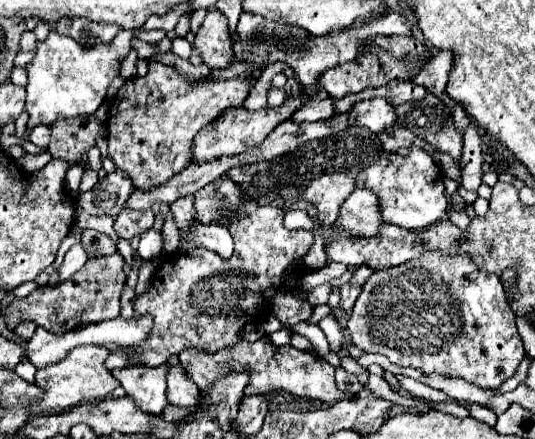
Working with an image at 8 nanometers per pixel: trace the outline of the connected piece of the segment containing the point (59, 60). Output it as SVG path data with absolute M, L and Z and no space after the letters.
M122 29L111 45L81 47L77 41L65 35L57 35L57 31L51 31L49 37L39 43L37 55L27 67L29 83L25 109L29 111L29 129L39 123L51 125L61 117L93 115L97 107L105 101L111 79L119 75L117 61L119 57L129 53L131 39L133 33Z

